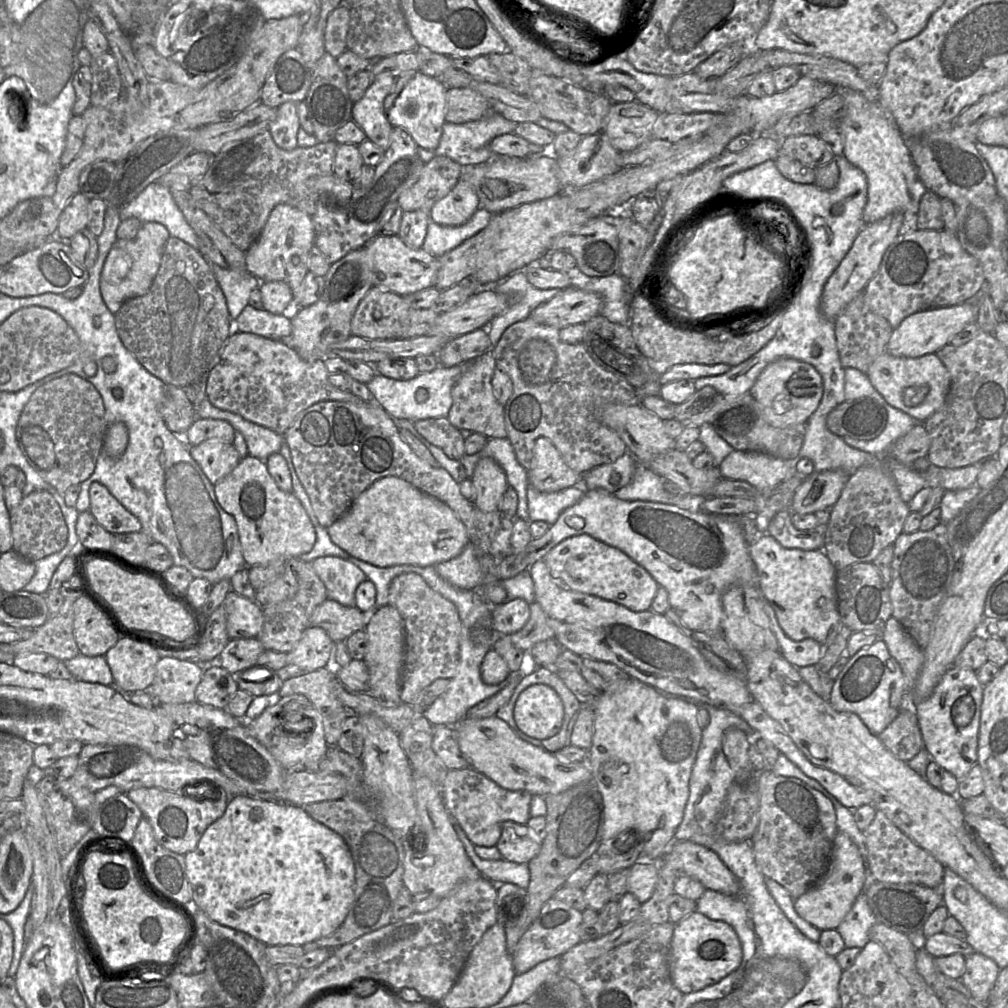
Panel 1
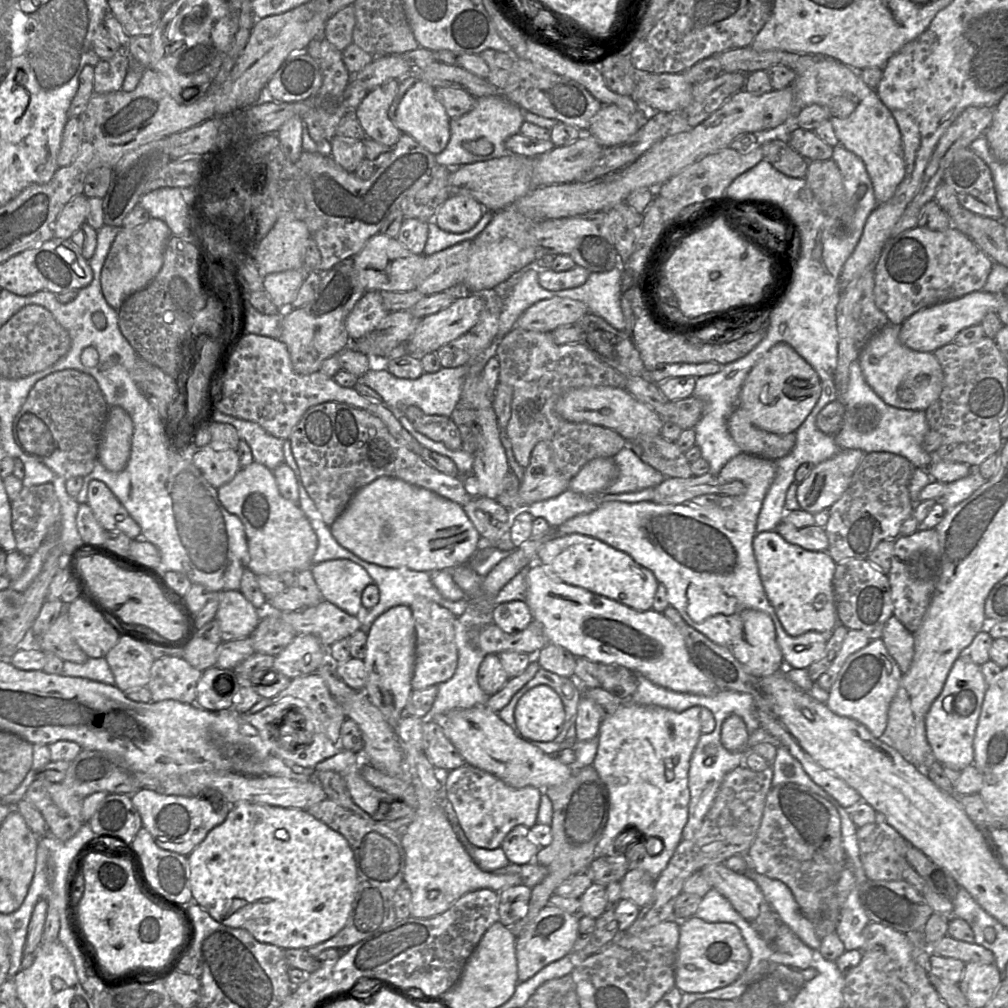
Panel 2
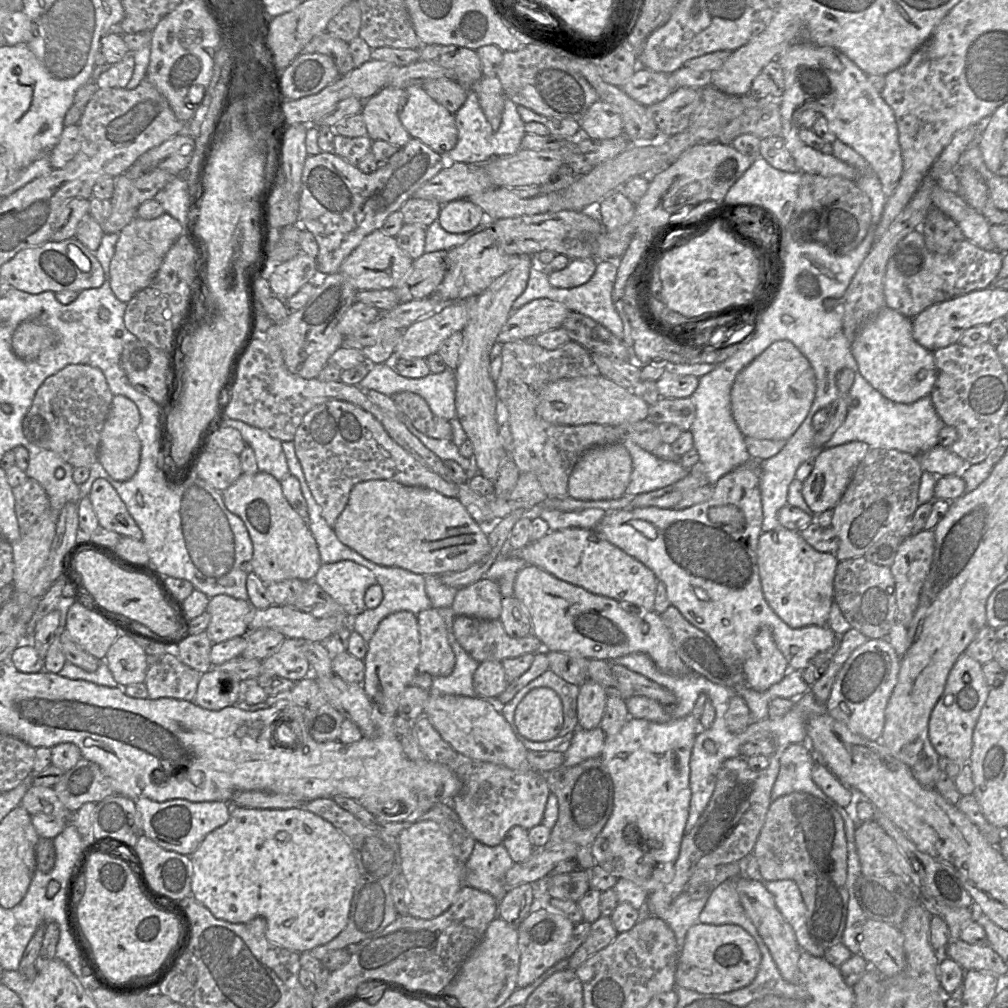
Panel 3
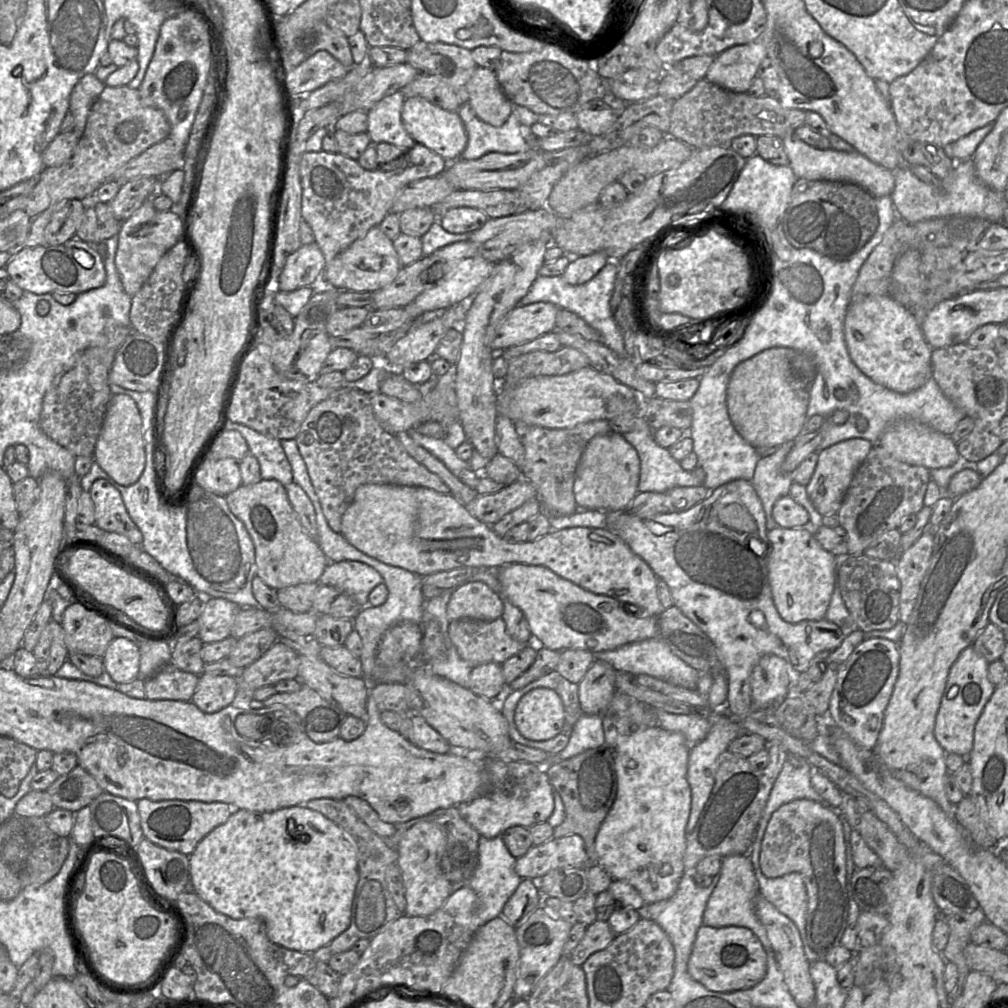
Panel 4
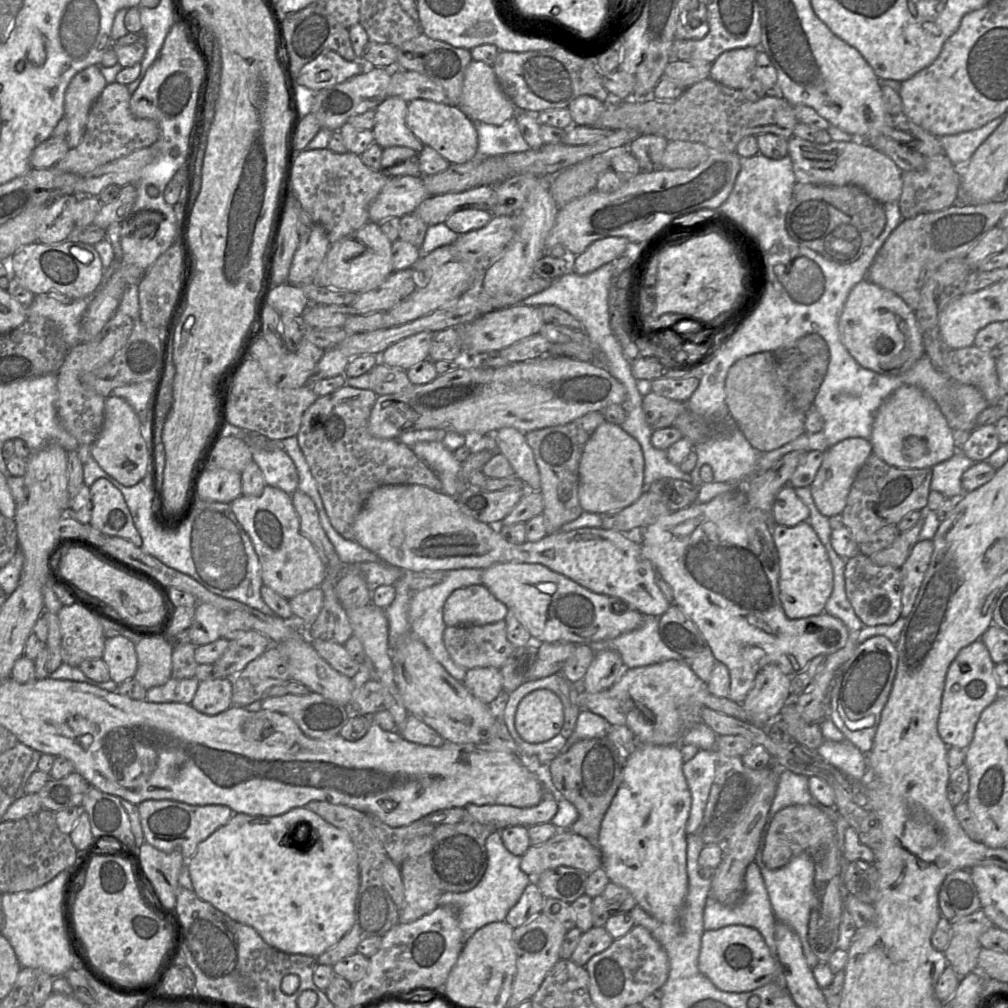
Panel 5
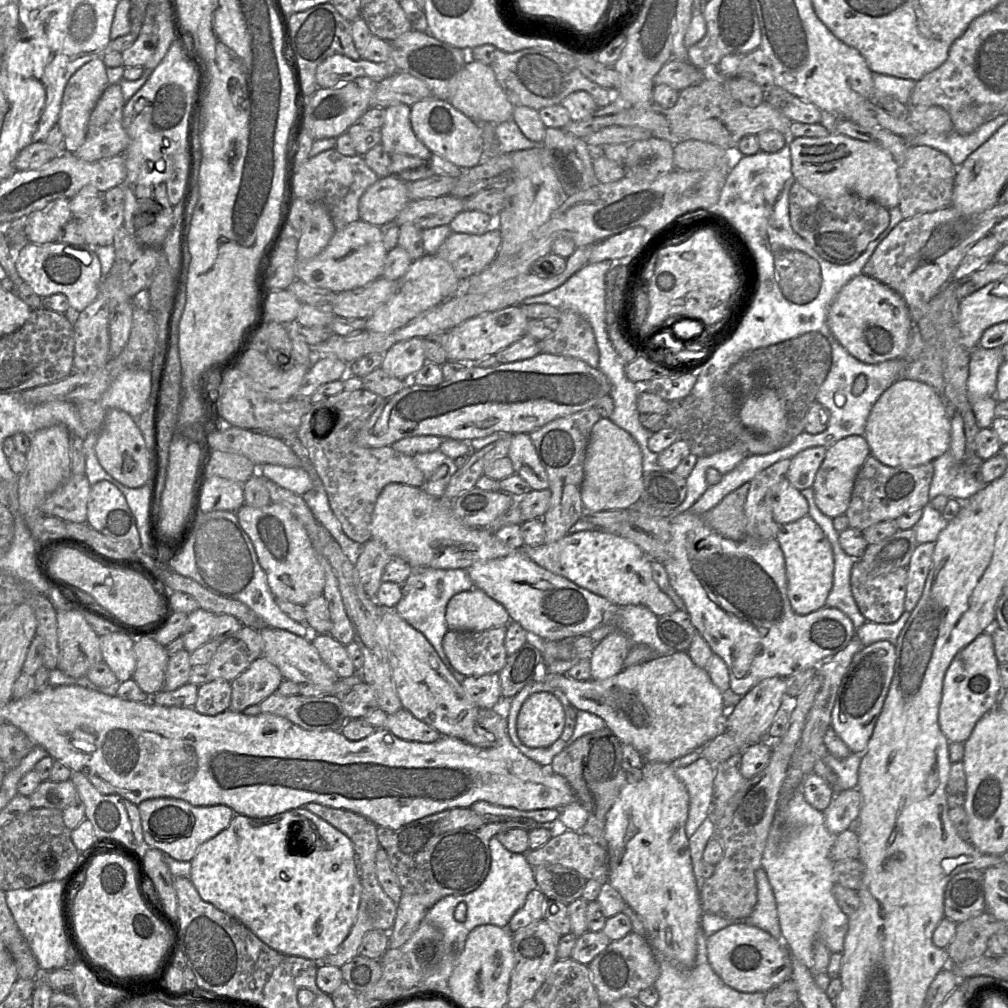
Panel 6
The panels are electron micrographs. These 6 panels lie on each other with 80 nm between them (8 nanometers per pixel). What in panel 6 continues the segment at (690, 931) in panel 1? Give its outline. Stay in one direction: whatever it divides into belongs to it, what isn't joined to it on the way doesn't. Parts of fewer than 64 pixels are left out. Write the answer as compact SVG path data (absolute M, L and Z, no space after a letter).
M734 923L706 939L707 957L713 971L723 982L743 993L768 993L790 979L792 956L783 941L746 923Z

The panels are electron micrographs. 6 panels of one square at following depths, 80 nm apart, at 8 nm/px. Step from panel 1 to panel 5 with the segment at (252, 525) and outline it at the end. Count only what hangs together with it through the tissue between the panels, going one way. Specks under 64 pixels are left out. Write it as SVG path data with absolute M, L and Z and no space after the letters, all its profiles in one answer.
M266 485L261 495L242 494L230 503L230 507L253 543L264 585L286 599L320 587L326 576L326 566L313 544L301 532L291 495Z

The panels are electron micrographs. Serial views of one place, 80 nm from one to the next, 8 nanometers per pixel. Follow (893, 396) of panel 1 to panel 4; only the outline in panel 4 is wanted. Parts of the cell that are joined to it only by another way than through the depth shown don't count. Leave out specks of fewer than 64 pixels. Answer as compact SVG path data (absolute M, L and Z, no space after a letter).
M890 295L856 296L846 311L844 340L851 360L860 371L894 392L908 394L932 377L932 348L913 312Z

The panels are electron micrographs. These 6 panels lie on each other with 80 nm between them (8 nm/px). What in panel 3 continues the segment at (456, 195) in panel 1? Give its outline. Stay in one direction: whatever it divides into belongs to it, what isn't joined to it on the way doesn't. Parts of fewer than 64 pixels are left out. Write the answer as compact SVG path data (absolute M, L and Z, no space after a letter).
M457 199L442 206L437 221L449 233L466 233L481 223L484 214L469 199Z

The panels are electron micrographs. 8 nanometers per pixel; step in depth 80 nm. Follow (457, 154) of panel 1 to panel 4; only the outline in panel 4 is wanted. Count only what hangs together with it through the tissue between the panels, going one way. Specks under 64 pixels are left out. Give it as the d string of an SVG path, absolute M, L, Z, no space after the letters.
M468 101L460 105L457 112L467 134L467 145L460 156L461 159L474 160L490 152L515 154L529 149L514 109L499 127L479 119Z

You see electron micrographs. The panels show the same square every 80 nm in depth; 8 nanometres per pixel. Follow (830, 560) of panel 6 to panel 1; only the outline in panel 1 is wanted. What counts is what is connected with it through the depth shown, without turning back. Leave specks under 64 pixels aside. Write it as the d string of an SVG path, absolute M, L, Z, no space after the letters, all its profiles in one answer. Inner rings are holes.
M768 534L760 535L750 546L750 556L755 564L760 591L775 611L778 623L790 639L801 641L811 638L824 648L836 638L841 626L841 618L837 607L836 573L823 550L787 549ZM824 597L825 606L819 606L818 599Z

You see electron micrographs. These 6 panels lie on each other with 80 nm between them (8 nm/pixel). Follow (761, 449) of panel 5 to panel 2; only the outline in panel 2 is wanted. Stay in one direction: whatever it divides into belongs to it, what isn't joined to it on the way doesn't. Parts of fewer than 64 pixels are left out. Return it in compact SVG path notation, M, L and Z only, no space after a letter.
M779 342L771 347L754 365L751 371L748 373L738 398L738 406L745 409L750 416L751 422L757 428L778 435L785 435L795 432L805 421L812 409L816 405L821 395L821 383L816 371L808 364L790 345L785 342Z

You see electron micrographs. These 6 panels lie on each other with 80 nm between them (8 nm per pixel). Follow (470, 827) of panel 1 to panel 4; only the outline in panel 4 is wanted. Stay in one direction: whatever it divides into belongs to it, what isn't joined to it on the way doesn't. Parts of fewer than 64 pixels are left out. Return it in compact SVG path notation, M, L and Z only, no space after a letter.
M484 759L487 774L487 789L470 802L457 806L461 817L485 838L492 839L513 826L530 828L547 822L554 810L554 789L544 770L526 762L506 762L499 759Z

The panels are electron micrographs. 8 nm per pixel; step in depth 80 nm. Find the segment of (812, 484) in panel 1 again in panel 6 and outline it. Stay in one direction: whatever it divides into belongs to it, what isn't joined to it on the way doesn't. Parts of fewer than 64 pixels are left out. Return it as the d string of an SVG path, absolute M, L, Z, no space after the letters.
M859 435L842 438L827 449L825 458L820 465L812 490L814 500L819 510L834 519L844 515L848 509L856 476L871 451L866 439Z

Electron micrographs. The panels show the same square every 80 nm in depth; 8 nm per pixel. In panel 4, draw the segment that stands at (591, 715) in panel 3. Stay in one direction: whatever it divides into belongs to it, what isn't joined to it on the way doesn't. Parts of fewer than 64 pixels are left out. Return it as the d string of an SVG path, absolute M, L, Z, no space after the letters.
M594 660L578 684L579 701L583 714L603 716L615 689L616 671L607 662Z

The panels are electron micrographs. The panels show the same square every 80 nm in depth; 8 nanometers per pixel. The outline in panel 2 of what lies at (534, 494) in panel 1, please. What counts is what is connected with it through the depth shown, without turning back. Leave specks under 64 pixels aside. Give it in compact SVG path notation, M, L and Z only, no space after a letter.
M567 489L558 496L530 504L526 510L533 518L544 518L550 527L556 528L577 515L595 510L599 504L592 496Z

